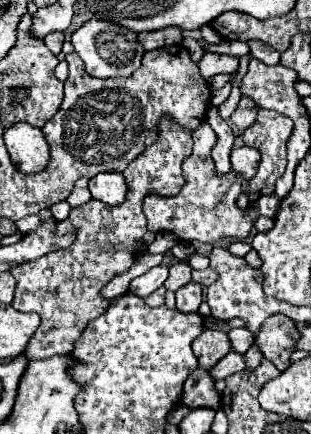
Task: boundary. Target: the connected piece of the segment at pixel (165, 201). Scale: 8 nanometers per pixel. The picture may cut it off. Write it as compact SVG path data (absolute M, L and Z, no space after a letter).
M189 156L183 162L183 176L185 186L179 190L177 196L157 196L149 194L143 202L143 212L147 216L147 228L151 232L169 230L175 232L181 240L199 240L199 242L213 242L223 236L229 236L233 240L247 238L249 230L253 228L253 220L263 214L269 218L275 218L279 198L275 194L269 194L263 202L263 198L257 204L257 212L247 214L235 206L235 200L241 192L241 182L233 174L217 174L213 160L197 160Z

